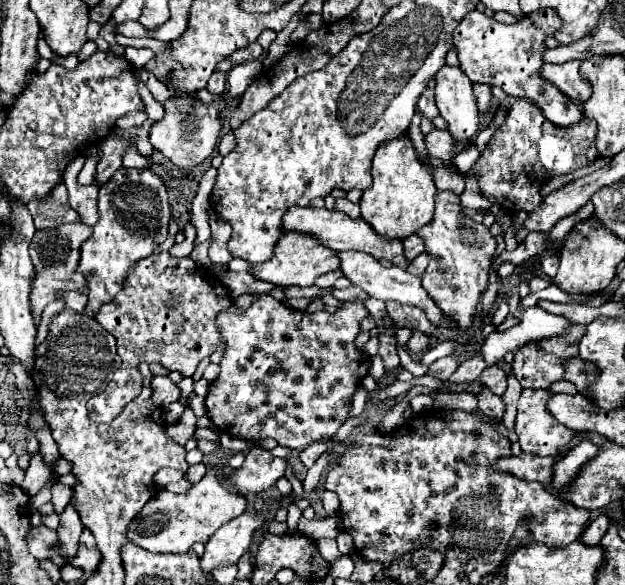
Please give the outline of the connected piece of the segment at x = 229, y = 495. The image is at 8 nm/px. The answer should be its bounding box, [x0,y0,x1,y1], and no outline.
[128,468,248,552]

